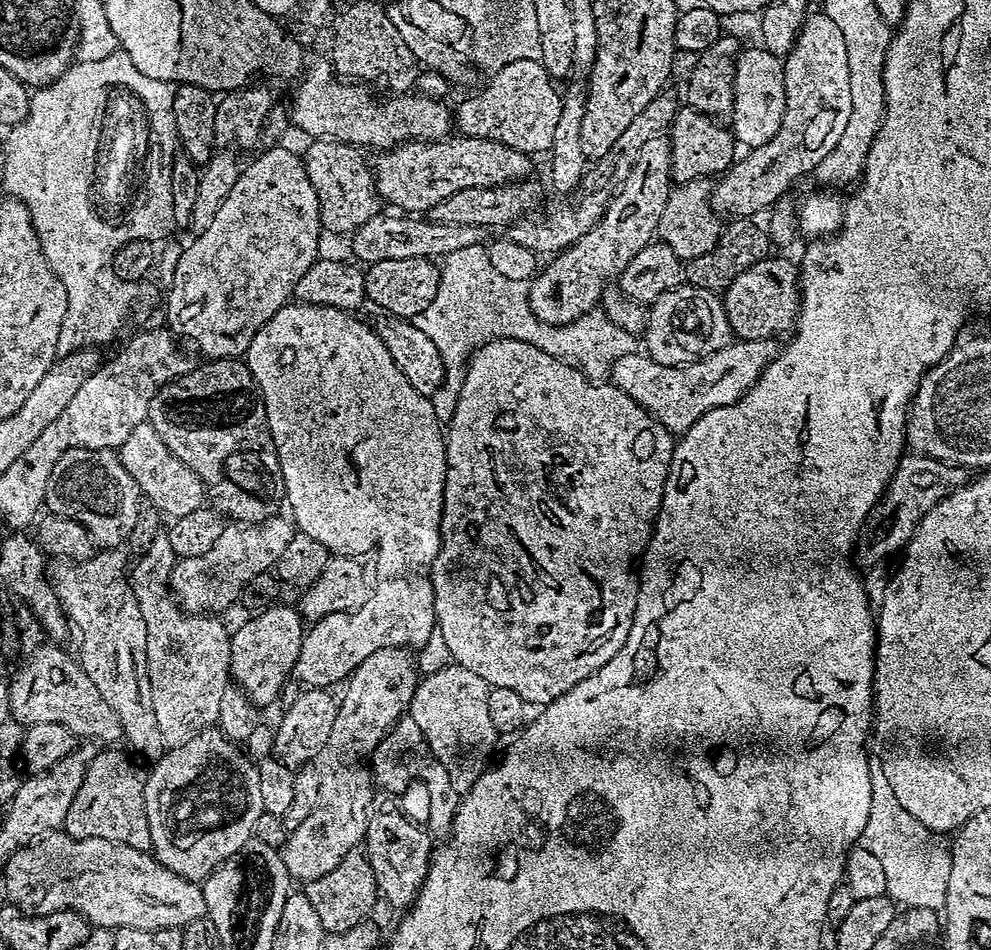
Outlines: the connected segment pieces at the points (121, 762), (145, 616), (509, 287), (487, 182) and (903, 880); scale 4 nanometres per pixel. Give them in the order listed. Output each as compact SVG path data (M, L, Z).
M116 750L102 751L104 752L93 755L89 761L86 774L82 778L82 786L78 786L74 802L70 802L70 810L62 825L63 831L79 840L100 838L106 842L134 846L134 850L152 852L150 826L144 813L145 769L140 769L141 765L131 755L128 757L120 752L112 752Z
M162 534L158 538L154 538L154 546L150 546L150 550L146 550L146 554L135 561L136 569L133 567L130 572L134 598L138 598L138 606L142 610L142 622L146 622L146 666L148 667L148 677L150 678L150 690L154 694L160 694L160 692L213 692L213 694L219 694L230 687L229 668L230 658L232 657L232 637L229 629L224 629L224 624L220 621L220 618L212 614L189 614L176 603L170 591L170 577L177 559L178 557L174 554L174 550L170 550L170 542L167 535Z
M475 242L464 245L462 250L454 250L454 254L443 257L440 269L440 285L436 291L436 300L419 317L420 328L426 333L437 347L438 354L444 360L444 367L449 373L461 371L466 357L473 350L481 348L489 340L524 340L527 344L541 348L546 354L560 352L561 331L549 331L546 327L536 327L532 314L528 313L530 304L526 300L525 289L520 283L506 282L488 257L487 247L479 248Z
M457 135L456 140L453 138L445 138L439 142L429 142L427 140L409 140L406 144L397 144L395 148L389 148L381 151L380 156L374 160L374 187L376 189L377 197L385 205L393 204L393 209L399 210L404 214L427 214L434 206L438 206L438 202L446 202L446 198L450 198L450 194L458 194L460 190L470 190L471 188L498 188L509 182L524 182L529 179L528 176L532 172L533 157L527 152L519 152L510 146L502 146L502 142L494 142L490 138L478 138L477 136L461 136Z
M896 802L893 803L893 808L873 807L859 843L870 850L870 854L874 854L878 862L882 862L882 868L886 870L888 896L897 905L905 909L943 909L952 869L952 850L949 841L941 833L922 826L922 822L914 818L914 814L910 814Z

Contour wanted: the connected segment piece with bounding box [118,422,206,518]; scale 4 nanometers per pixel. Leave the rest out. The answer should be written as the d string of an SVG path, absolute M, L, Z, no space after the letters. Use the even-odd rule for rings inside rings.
M142 423L134 434L118 449L122 466L126 466L126 474L134 478L140 488L141 497L149 499L161 514L168 518L194 514L198 509L205 507L204 483L179 458L168 449L166 442L158 438L154 426Z

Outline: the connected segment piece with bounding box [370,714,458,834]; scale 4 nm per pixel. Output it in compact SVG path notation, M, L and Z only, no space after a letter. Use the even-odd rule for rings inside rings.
M409 714L400 717L400 721L393 726L384 740L376 747L370 757L370 767L377 785L385 788L385 793L404 792L408 783L413 780L416 784L425 784L424 792L428 795L428 813L425 814L423 823L427 831L432 834L447 833L452 826L452 819L456 816L458 795L451 788L450 774L446 766L434 756L427 746L427 740L423 738L422 731L418 728L414 718Z

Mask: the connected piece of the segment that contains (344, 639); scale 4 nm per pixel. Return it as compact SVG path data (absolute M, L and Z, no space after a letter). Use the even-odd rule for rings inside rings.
M289 302L283 308L278 310L278 314L274 314L274 318L267 320L258 331L254 334L254 338L250 342L246 353L246 363L252 377L256 379L256 387L260 389L260 396L264 399L264 409L266 410L266 418L268 419L268 429L272 435L272 441L276 447L278 454L278 462L282 466L282 478L284 479L284 499L286 501L287 511L290 513L290 519L298 529L299 535L309 536L314 538L314 542L321 544L327 552L333 556L351 556L353 558L363 557L363 552L368 552L376 544L376 576L374 572L374 583L371 585L366 602L362 602L362 606L358 606L353 612L343 612L342 614L330 614L326 618L315 621L305 631L304 641L302 642L302 650L298 654L298 662L296 663L296 671L294 673L295 679L300 679L304 686L308 688L321 687L324 680L340 680L339 682L347 681L348 677L352 675L353 670L356 669L362 662L366 662L366 658L370 658L370 654L374 654L383 648L403 648L405 650L417 650L424 643L427 642L431 636L437 631L436 615L434 614L434 590L432 589L432 563L440 549L440 519L444 513L444 487L446 486L446 474L448 473L448 450L446 447L446 432L445 429L438 422L438 418L434 418L434 406L429 397L418 394L418 390L414 390L414 386L410 386L410 382L406 382L406 374L402 374L402 370L398 370L398 366L394 366L394 358L390 358L390 350L386 350L386 346L382 342L382 338L376 336L375 331L371 327L368 328L360 320L355 320L357 317L351 312L343 312L337 308L316 307L313 304L301 304L299 302Z

